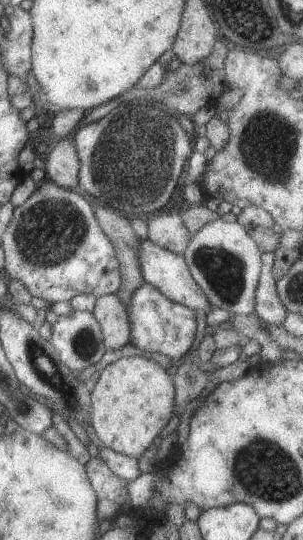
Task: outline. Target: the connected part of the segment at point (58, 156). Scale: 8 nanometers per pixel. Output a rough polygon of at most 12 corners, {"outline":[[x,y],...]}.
{"outline":[[74,135],[44,159],[46,179],[77,191],[80,161]]}

